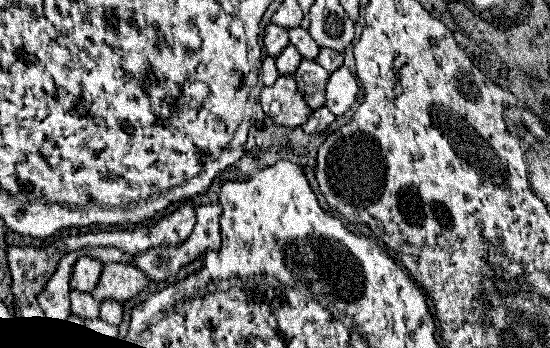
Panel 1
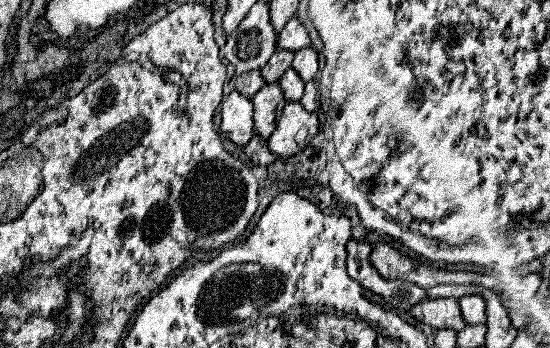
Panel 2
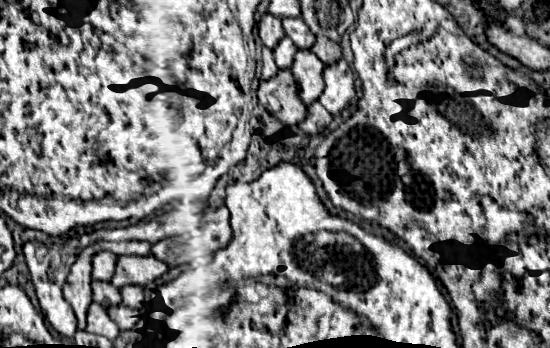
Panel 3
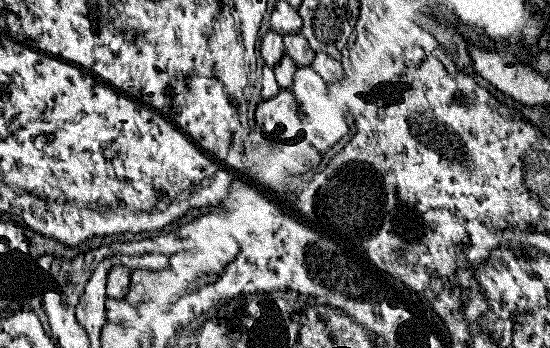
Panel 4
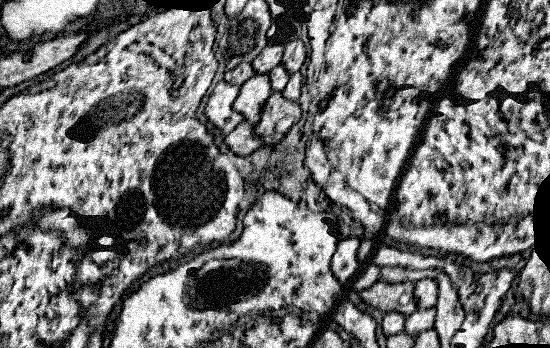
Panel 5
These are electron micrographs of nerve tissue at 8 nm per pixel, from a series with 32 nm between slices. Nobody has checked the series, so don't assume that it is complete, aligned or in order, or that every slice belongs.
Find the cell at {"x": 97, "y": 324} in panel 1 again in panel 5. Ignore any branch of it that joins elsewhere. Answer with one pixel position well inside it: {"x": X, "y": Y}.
{"x": 399, "y": 346}

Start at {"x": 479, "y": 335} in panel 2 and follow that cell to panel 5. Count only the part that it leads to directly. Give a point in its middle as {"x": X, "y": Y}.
{"x": 421, "y": 320}

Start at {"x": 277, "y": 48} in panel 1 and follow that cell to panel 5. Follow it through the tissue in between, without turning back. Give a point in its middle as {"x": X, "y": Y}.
{"x": 295, "y": 56}

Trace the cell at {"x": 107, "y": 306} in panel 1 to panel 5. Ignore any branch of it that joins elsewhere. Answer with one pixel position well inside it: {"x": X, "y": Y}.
{"x": 394, "y": 323}

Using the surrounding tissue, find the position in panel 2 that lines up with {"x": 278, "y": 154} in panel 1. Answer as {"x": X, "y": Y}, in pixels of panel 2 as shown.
{"x": 294, "y": 184}

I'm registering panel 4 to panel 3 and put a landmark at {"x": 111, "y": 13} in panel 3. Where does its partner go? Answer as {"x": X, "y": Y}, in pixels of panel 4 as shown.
{"x": 113, "y": 44}

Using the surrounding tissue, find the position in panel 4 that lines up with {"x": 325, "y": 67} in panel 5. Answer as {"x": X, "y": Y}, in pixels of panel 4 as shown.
{"x": 239, "y": 63}

